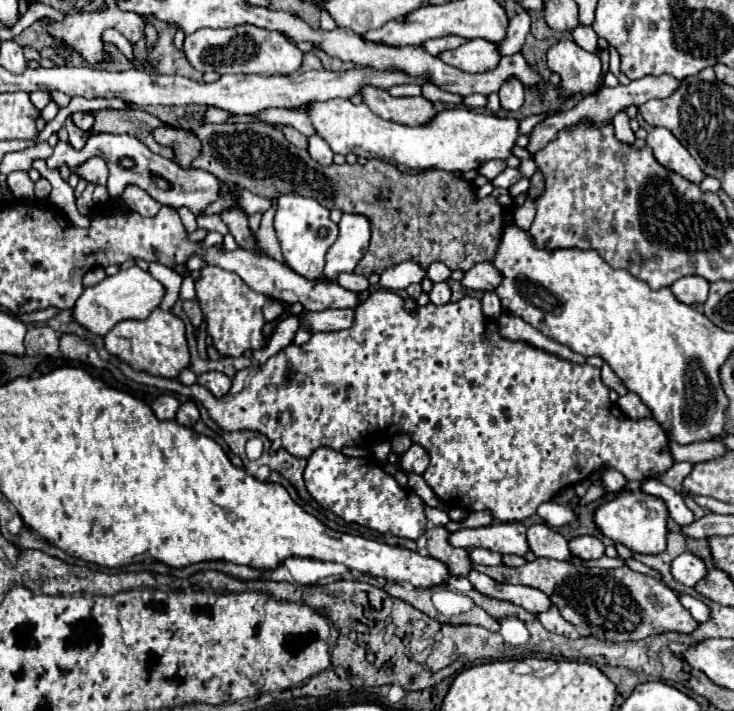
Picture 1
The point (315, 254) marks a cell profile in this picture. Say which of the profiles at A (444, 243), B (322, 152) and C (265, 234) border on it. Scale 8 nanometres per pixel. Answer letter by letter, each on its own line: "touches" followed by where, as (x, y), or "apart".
A: touches (306, 196)
B: apart
C: touches (276, 232)

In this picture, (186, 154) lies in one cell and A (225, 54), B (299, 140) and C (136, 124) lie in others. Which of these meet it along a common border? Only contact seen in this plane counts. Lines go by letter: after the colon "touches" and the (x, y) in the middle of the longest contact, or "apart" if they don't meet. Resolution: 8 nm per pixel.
A: apart
B: apart
C: touches (161, 144)

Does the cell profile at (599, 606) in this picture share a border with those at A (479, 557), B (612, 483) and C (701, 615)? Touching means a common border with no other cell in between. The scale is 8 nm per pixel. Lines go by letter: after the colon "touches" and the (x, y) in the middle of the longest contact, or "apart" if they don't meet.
A: touches (486, 565)
B: apart
C: touches (687, 610)

